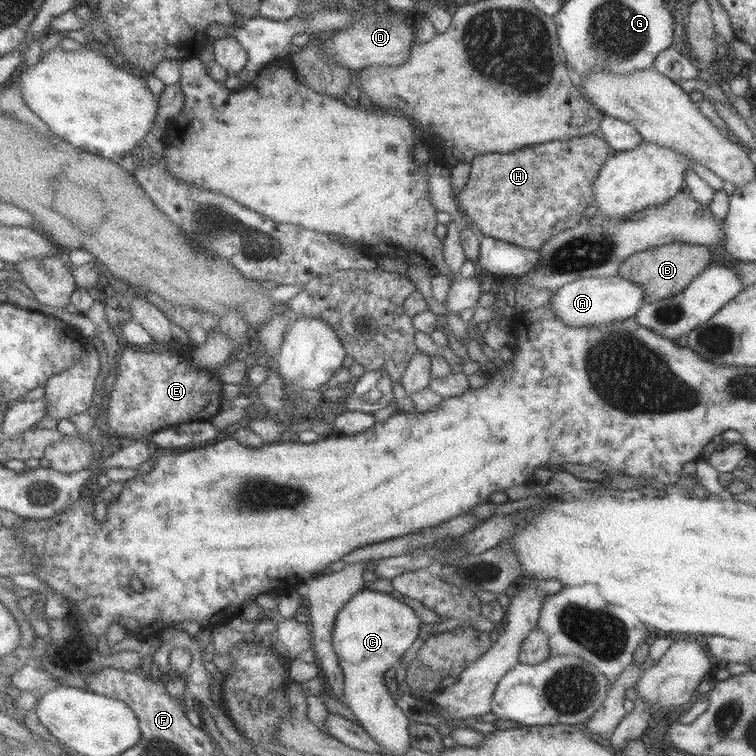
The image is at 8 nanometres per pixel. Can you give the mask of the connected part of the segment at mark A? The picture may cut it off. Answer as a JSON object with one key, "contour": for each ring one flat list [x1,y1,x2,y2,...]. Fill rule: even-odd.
{"contour":[[592,277,565,284,552,294,548,305,563,324,571,328,611,324,634,316,642,305,643,289,639,284,615,277]]}

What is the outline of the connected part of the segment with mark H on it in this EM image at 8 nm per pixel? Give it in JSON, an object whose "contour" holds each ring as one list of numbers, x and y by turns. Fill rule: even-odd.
{"contour":[[593,134,573,137,565,141,553,140,543,144,529,144,527,147,519,148,517,151,513,152,491,152,488,155,475,156,475,159,469,163,471,174,468,176,467,183,462,191,457,193,457,198,455,199,458,211,463,214,468,225,478,228,482,235,494,238,498,241,513,244,521,248,538,250,538,248,541,248,541,245,554,234,568,228,573,228,582,220,585,208,593,204,593,182,595,182,597,172,599,172,599,170,603,167,605,160,607,160,611,153,611,149,607,146,607,144,605,144,601,136]]}

